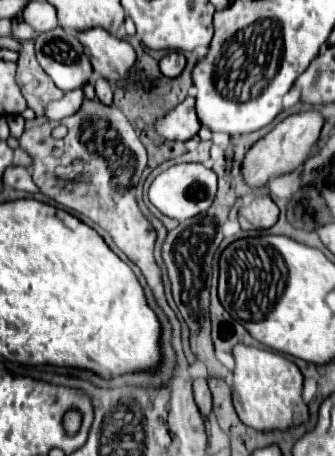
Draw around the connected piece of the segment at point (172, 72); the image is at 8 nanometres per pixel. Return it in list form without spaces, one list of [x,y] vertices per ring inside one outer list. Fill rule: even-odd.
[[[171,52],[161,58],[159,68],[161,68],[161,74],[165,74],[169,78],[177,78],[185,68],[185,56],[181,52]]]

